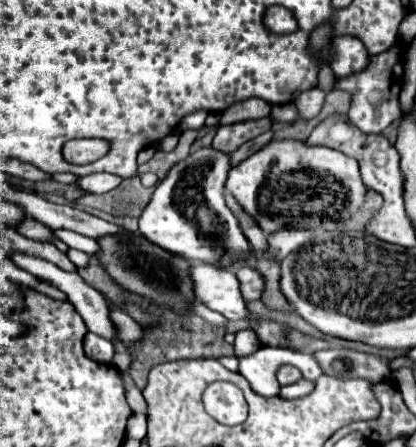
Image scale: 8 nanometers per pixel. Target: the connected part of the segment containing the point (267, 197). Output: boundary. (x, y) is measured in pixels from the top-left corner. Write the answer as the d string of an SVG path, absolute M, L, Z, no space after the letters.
M271 141L251 157L247 157L239 167L229 171L227 177L227 189L233 193L241 209L255 219L255 223L265 231L265 233L277 233L287 227L291 229L307 229L313 233L319 231L333 231L337 229L335 223L341 219L353 215L363 203L367 195L367 187L361 181L359 173L359 163L357 159L329 149L329 147L309 147L301 141Z

